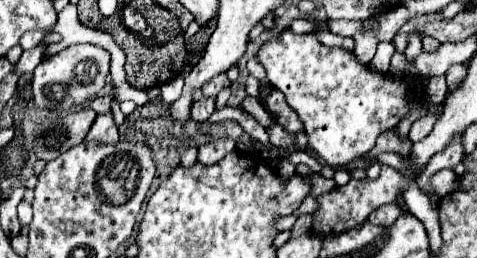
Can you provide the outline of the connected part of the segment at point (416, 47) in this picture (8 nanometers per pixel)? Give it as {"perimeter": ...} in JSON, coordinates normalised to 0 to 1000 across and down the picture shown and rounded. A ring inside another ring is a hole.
{"perimeter":[[[866,120],[857,128],[857,171],[849,194],[849,209],[860,233],[868,233],[881,205],[885,205],[887,174],[883,140]]]}

